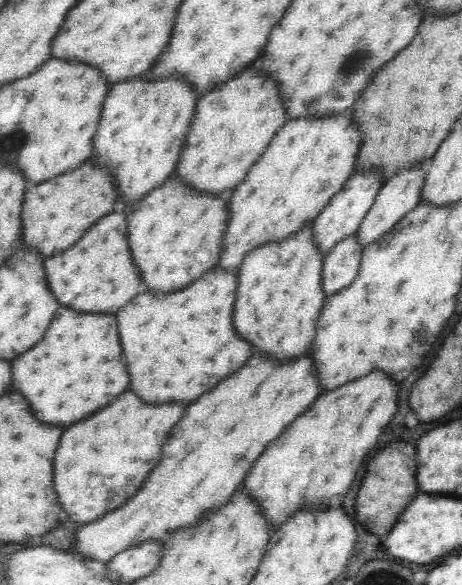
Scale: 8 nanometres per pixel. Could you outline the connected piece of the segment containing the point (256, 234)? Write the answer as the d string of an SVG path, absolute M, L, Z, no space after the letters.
M341 115L289 120L277 131L243 183L227 196L227 225L216 267L238 273L244 257L262 245L286 240L323 211L349 179L361 133L351 117Z

